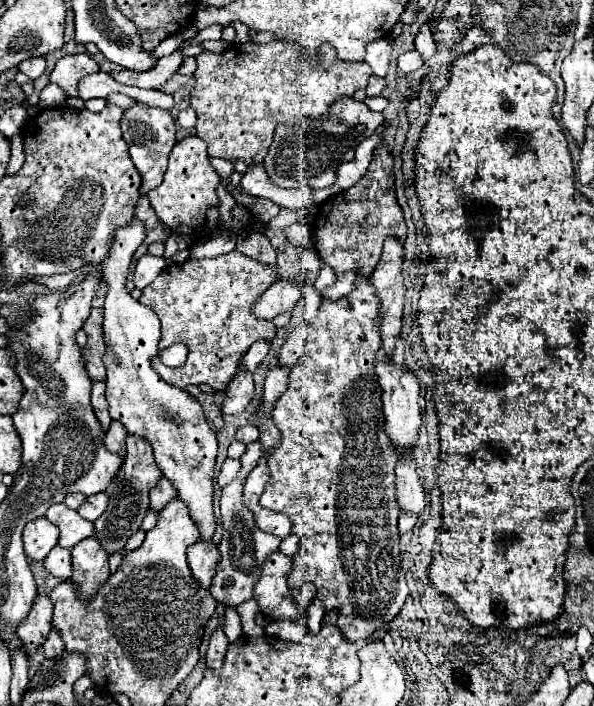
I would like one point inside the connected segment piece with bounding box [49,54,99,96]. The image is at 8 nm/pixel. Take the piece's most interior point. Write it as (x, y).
(68, 71)

